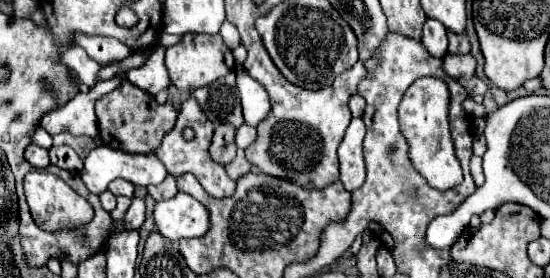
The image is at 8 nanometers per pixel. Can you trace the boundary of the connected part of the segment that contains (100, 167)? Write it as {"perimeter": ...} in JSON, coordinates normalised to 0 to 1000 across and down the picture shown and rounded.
{"perimeter":[[[178,525],[171,532],[156,576],[153,576],[153,604],[145,619],[156,676],[167,698],[185,698],[193,683],[193,669],[207,647],[207,640],[225,640],[233,655],[240,655],[244,669],[273,669],[273,662],[291,662],[302,640],[302,604],[298,590],[276,561],[276,554],[229,554],[218,540],[200,540],[196,525]]]}

